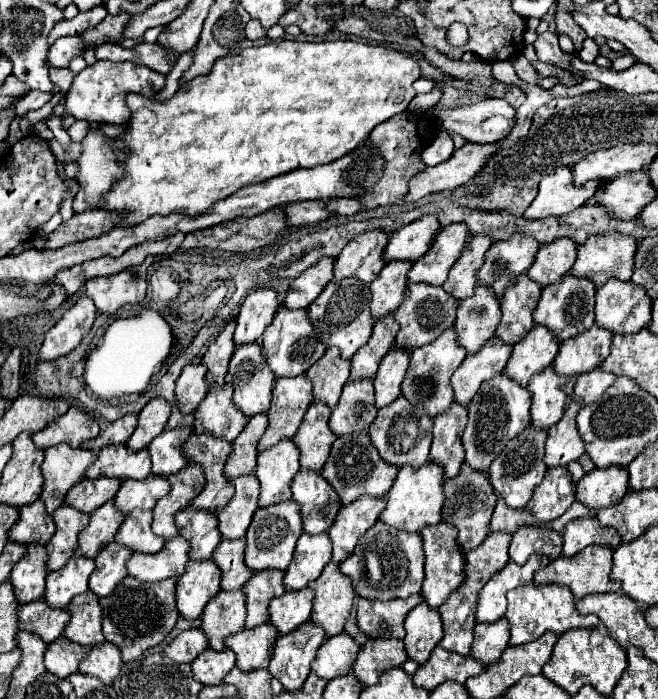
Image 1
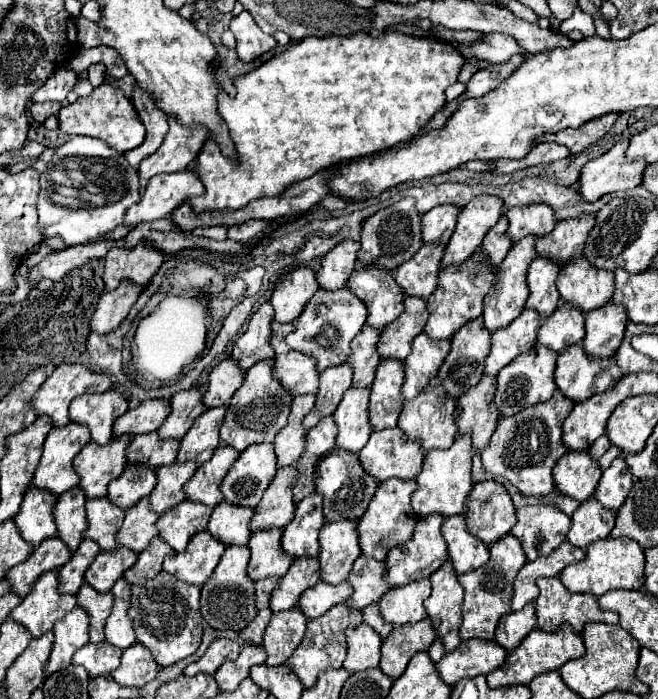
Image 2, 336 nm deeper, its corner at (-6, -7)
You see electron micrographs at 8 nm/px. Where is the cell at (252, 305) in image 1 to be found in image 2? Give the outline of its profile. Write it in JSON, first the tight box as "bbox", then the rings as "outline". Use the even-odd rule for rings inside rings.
{"bbox":[269,267,319,321],"outline":[[[299,267],[295,271],[281,275],[269,299],[275,309],[275,321],[295,321],[301,315],[303,307],[307,305],[307,299],[311,299],[311,295],[317,289],[319,287],[315,281],[315,271],[311,271],[309,267]]]}

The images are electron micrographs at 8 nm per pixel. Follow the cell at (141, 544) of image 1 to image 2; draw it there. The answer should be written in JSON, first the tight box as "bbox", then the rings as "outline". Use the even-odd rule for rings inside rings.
{"bbox":[157,503,213,553],"outline":[[[179,503],[177,507],[165,511],[159,519],[157,519],[157,531],[159,537],[171,545],[171,549],[175,553],[183,553],[187,547],[187,541],[207,529],[207,519],[211,515],[213,509],[203,507],[201,503]]]}

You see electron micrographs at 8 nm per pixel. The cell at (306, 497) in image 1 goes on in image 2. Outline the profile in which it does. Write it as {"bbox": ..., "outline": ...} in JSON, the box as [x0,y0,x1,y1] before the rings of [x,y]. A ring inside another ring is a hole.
{"bbox":[315,449,377,521],"outline":[[[333,449],[329,455],[325,455],[317,465],[317,477],[315,477],[315,491],[323,495],[323,515],[327,521],[357,521],[367,511],[373,493],[377,489],[375,479],[363,471],[359,465],[359,459],[355,453]]]}

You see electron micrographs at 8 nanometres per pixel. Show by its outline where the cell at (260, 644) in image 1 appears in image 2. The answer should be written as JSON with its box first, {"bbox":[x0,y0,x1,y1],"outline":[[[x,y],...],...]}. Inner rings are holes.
{"bbox":[261,607,307,665],"outline":[[[299,607],[273,613],[261,643],[267,653],[265,665],[283,665],[295,651],[295,647],[301,643],[305,635],[305,625],[307,617],[299,611]]]}

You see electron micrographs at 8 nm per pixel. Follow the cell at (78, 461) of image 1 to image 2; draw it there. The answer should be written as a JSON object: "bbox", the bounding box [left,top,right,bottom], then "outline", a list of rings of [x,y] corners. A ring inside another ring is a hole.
{"bbox":[75,439,131,499],"outline":[[[111,439],[111,443],[99,447],[87,443],[75,457],[75,473],[79,477],[79,487],[87,499],[99,499],[107,495],[107,485],[111,479],[119,477],[125,467],[125,447],[131,439]]]}

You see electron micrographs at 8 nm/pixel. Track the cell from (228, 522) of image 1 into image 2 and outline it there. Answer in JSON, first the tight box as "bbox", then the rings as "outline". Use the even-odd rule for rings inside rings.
{"bbox":[251,467,297,531],"outline":[[[281,467],[275,473],[275,479],[265,489],[259,505],[255,507],[251,519],[251,531],[263,529],[283,529],[293,519],[293,487],[297,483],[295,467]]]}

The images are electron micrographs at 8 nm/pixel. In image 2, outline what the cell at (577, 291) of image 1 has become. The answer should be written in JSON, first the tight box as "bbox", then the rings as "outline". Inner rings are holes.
{"bbox":[557,257,613,313],"outline":[[[585,257],[561,267],[557,277],[561,303],[569,303],[583,313],[603,307],[613,297],[613,273],[593,267]]]}

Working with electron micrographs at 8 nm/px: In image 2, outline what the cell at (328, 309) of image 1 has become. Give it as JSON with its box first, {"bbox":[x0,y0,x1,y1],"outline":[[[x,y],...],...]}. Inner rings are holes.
{"bbox":[347,267,405,331],"outline":[[[357,267],[347,281],[347,289],[365,303],[369,309],[367,325],[377,331],[383,331],[403,311],[405,295],[387,269]]]}

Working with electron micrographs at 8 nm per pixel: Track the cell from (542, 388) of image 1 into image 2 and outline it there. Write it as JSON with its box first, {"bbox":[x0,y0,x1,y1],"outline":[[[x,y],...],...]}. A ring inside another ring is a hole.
{"bbox":[555,345,623,403],"outline":[[[581,345],[569,347],[557,357],[555,383],[557,389],[571,401],[579,403],[595,393],[607,391],[623,373],[615,367],[615,359],[591,359]]]}

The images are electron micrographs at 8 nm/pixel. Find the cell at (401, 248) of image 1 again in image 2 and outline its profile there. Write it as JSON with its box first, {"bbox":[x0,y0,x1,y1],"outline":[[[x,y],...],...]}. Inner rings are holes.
{"bbox":[421,205,459,245],"outline":[[[439,205],[431,211],[427,211],[421,219],[423,225],[423,243],[435,243],[435,245],[447,245],[455,225],[457,225],[457,215],[459,207],[453,205]]]}

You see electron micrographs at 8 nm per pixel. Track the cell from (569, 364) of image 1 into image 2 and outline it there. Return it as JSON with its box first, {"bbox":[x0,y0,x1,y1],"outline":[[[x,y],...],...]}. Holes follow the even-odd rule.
{"bbox":[581,301,627,359],"outline":[[[613,301],[599,307],[599,311],[591,311],[585,315],[585,337],[581,347],[593,359],[609,359],[615,355],[623,341],[627,325],[627,315],[623,307],[615,305]]]}

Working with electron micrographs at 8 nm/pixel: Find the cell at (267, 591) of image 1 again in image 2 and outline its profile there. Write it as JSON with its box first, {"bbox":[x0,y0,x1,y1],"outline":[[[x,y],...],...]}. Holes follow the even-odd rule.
{"bbox":[269,557,319,611],"outline":[[[303,557],[303,559],[295,559],[293,565],[289,567],[289,571],[279,579],[277,587],[271,593],[269,605],[271,611],[287,611],[293,609],[297,605],[299,595],[315,585],[319,581],[319,561],[317,557]]]}

